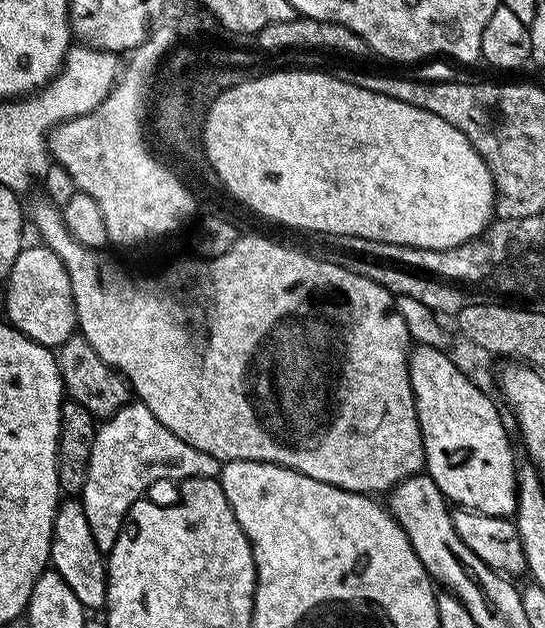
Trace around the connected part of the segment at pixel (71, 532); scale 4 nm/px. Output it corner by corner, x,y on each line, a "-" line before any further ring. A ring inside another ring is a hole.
68,496
56,507
54,524
52,525
52,543
48,553
51,569
66,580
70,592
78,596
85,611
103,611
108,600
108,567
106,556
94,544
94,536
90,533
90,523
86,521
84,503
79,497

